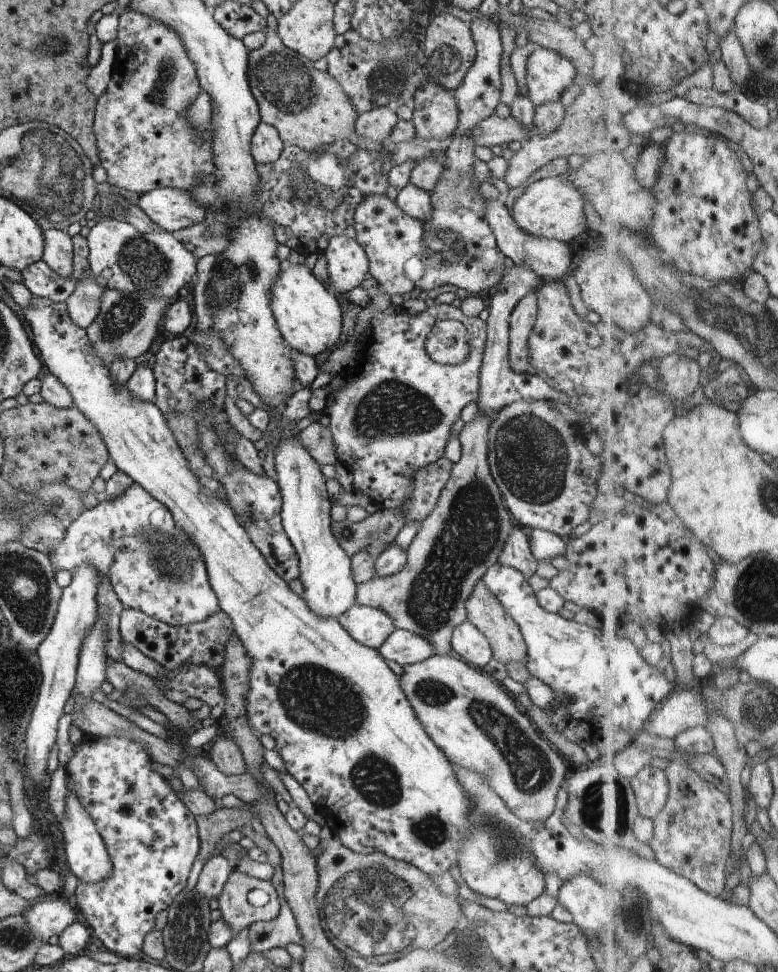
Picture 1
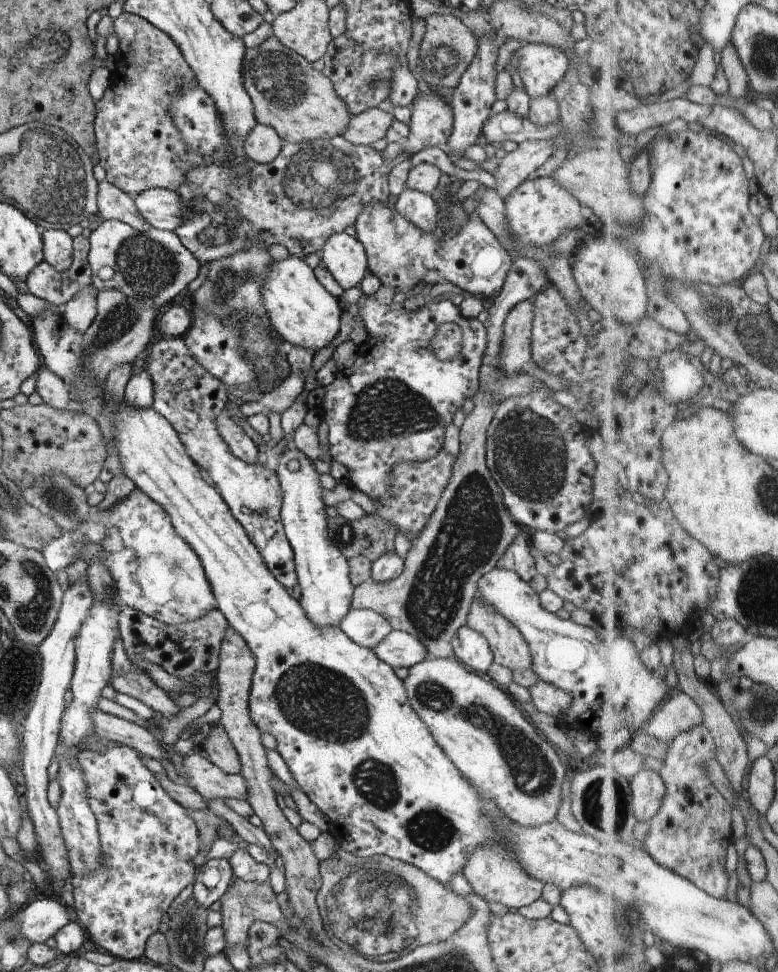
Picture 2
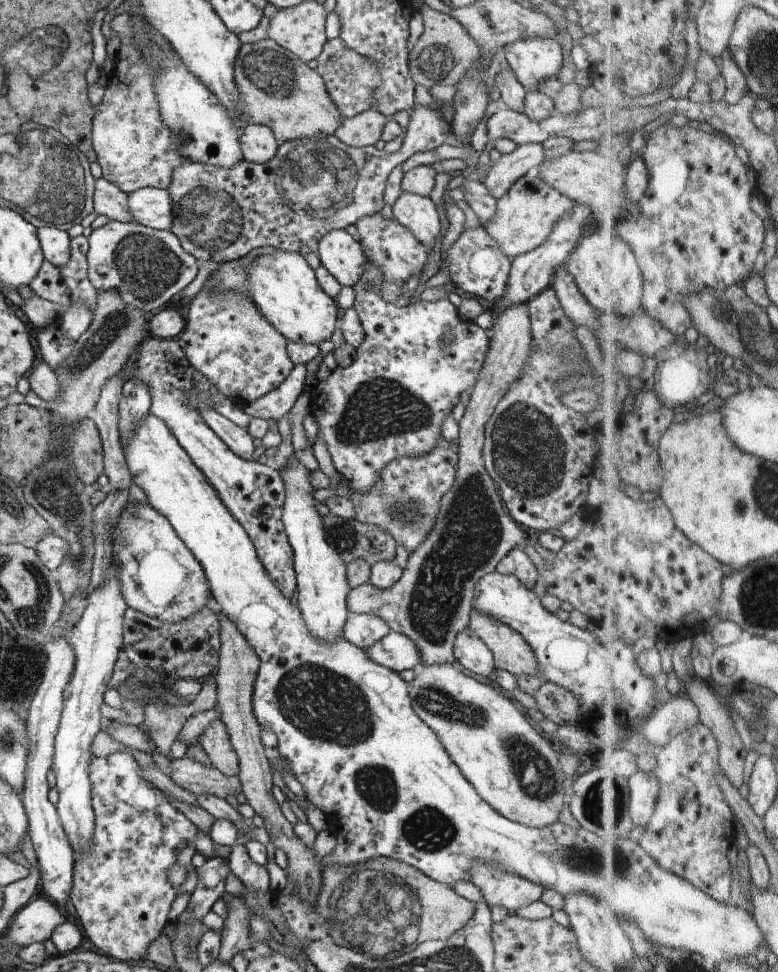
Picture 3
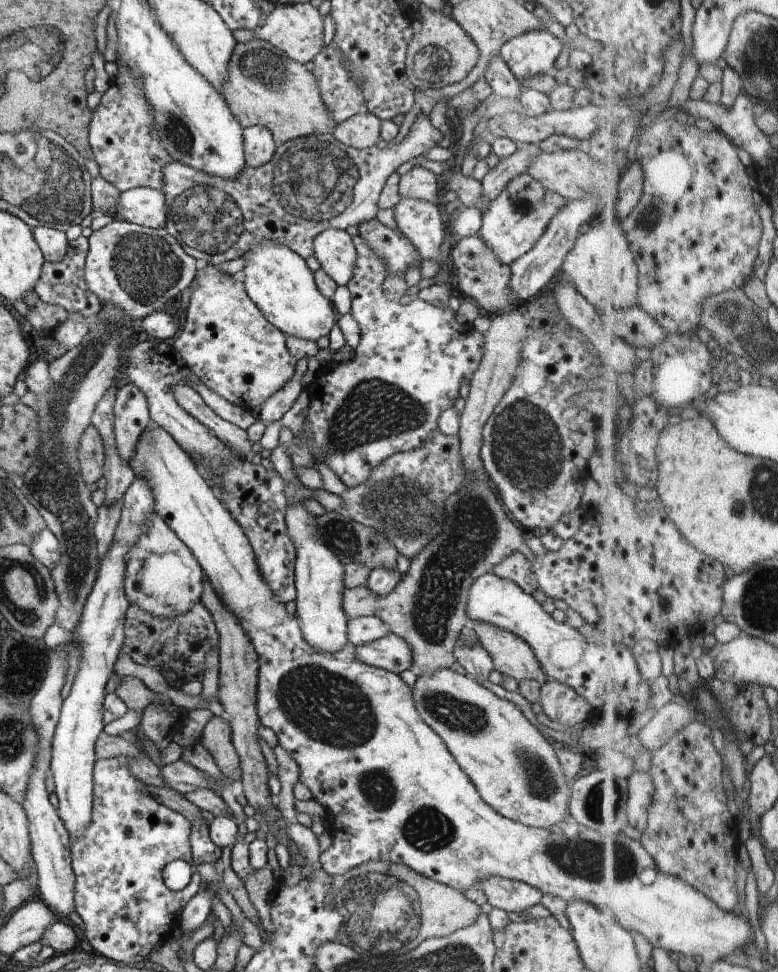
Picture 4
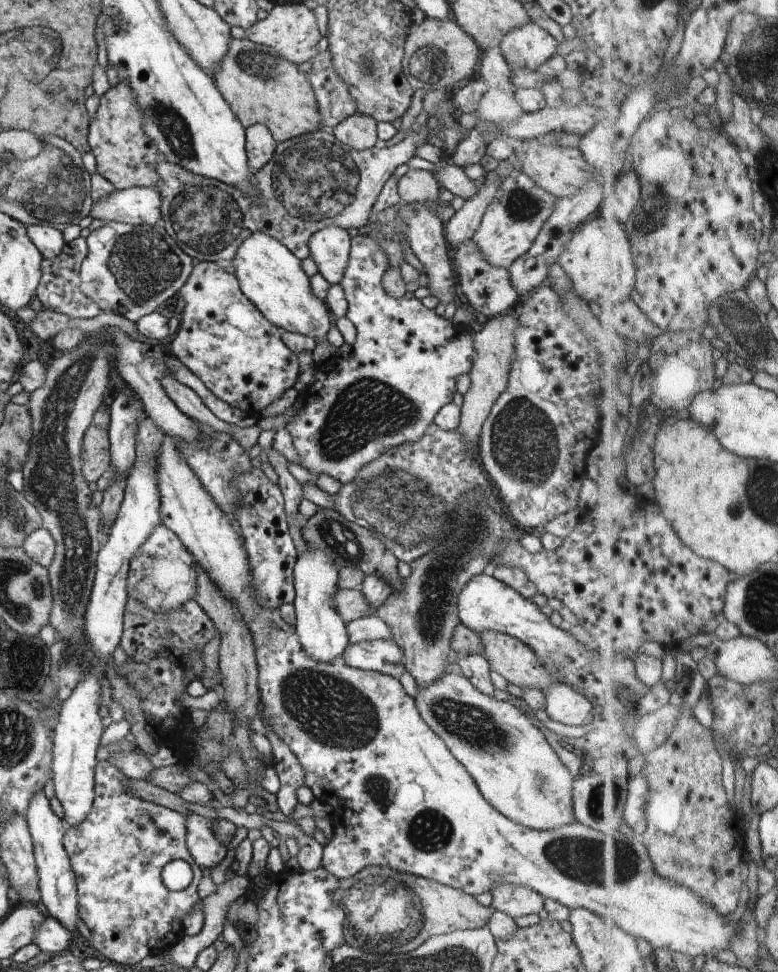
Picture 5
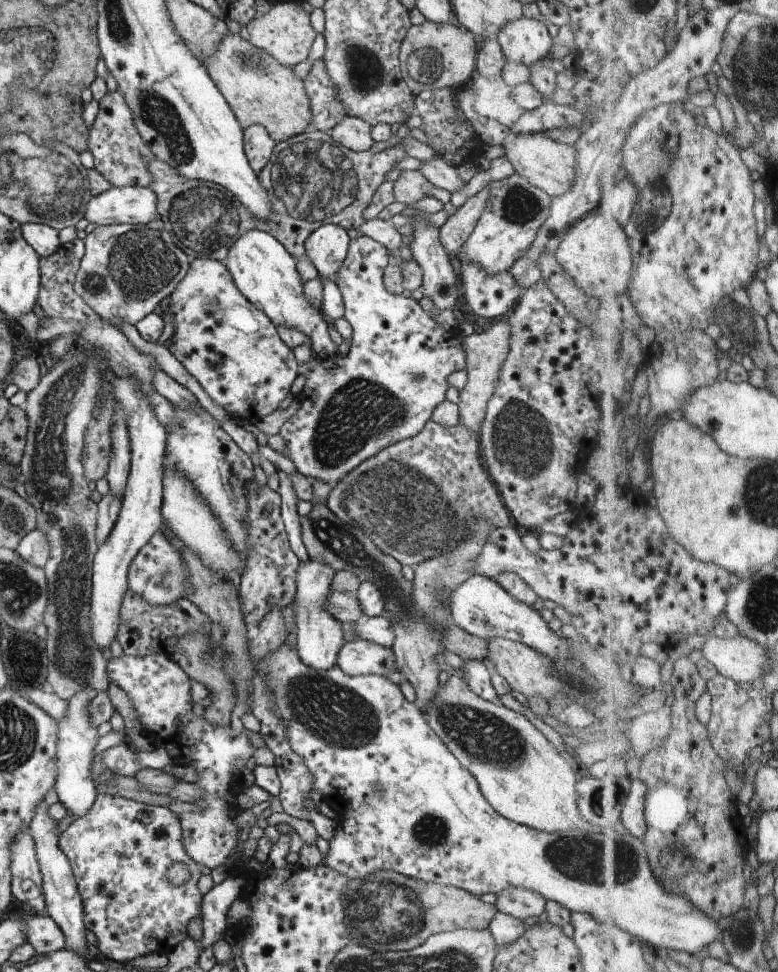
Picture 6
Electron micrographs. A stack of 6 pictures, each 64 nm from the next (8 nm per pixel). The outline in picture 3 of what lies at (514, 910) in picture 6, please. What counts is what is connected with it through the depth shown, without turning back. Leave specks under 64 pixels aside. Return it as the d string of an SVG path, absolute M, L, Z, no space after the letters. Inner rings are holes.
M484 862L470 868L470 882L479 888L489 907L502 906L515 911L541 900L544 890L540 884L506 870L491 868Z

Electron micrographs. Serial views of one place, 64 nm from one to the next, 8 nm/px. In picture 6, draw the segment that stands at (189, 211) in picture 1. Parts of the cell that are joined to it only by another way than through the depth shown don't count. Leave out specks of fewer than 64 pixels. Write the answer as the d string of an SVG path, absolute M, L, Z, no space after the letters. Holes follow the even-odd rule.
M114 187L92 196L85 209L90 224L144 224L158 218L157 199L149 187Z

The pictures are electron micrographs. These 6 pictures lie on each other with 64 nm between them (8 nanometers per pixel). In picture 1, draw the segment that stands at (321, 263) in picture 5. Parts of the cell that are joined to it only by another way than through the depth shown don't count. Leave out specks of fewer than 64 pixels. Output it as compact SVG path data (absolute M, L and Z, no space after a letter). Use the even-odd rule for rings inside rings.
M346 235L333 236L323 252L326 256L328 280L334 290L344 295L366 279L369 260L356 239Z

